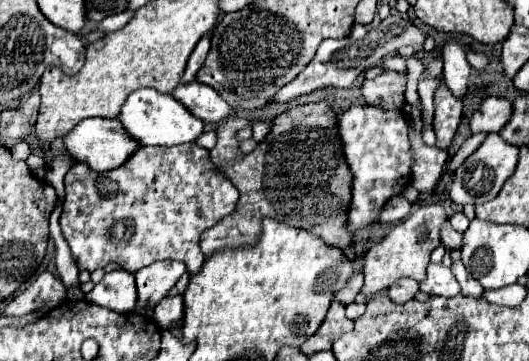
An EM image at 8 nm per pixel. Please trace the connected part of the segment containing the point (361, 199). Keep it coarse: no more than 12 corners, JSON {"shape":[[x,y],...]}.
{"shape":[[405,111],[337,115],[353,175],[347,227],[379,219],[411,183]]}

